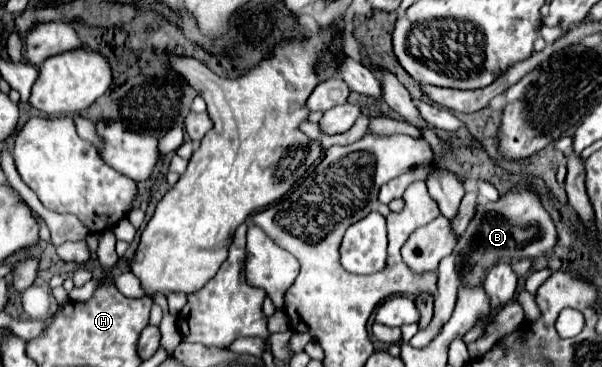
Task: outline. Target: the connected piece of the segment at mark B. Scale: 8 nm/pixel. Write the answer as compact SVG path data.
M509 192L507 196L501 196L499 202L479 202L475 206L475 216L467 230L459 236L457 246L453 248L453 254L441 260L439 264L439 280L437 280L437 294L435 294L435 318L425 330L419 330L409 344L421 346L427 344L441 326L451 318L457 292L461 286L477 286L481 280L485 280L487 272L501 260L517 260L517 258L539 258L543 254L549 254L557 242L557 232L553 226L551 216L541 206L535 192Z

